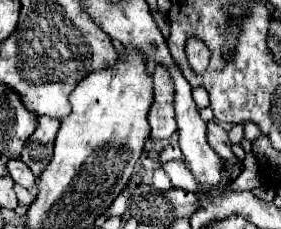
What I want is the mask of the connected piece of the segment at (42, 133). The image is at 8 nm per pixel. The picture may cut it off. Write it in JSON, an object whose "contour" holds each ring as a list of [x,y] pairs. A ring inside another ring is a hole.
{"contour":[[[40,116],[36,132],[24,144],[20,160],[26,162],[26,166],[32,170],[32,174],[36,178],[44,172],[44,168],[52,160],[52,148],[54,148],[54,138],[56,138],[58,126],[60,126],[58,120],[48,118],[48,116]]]}

